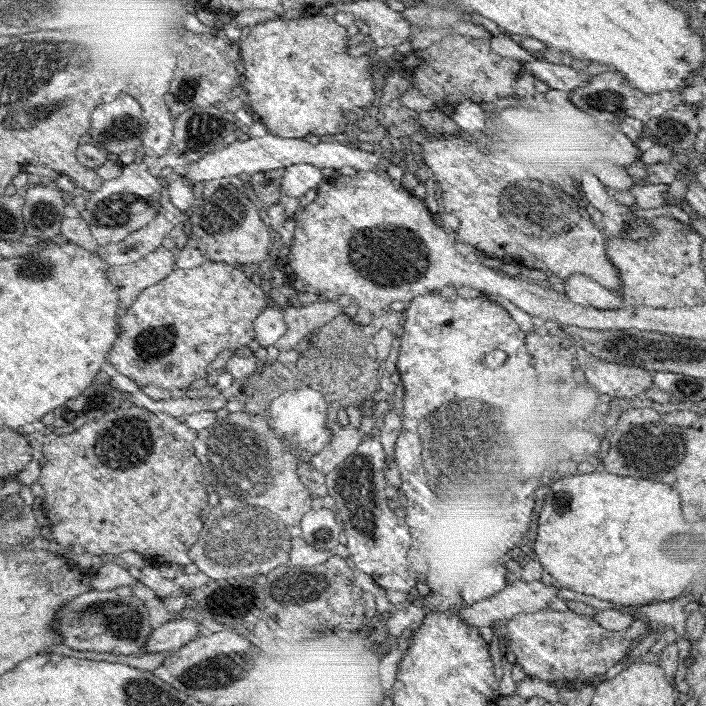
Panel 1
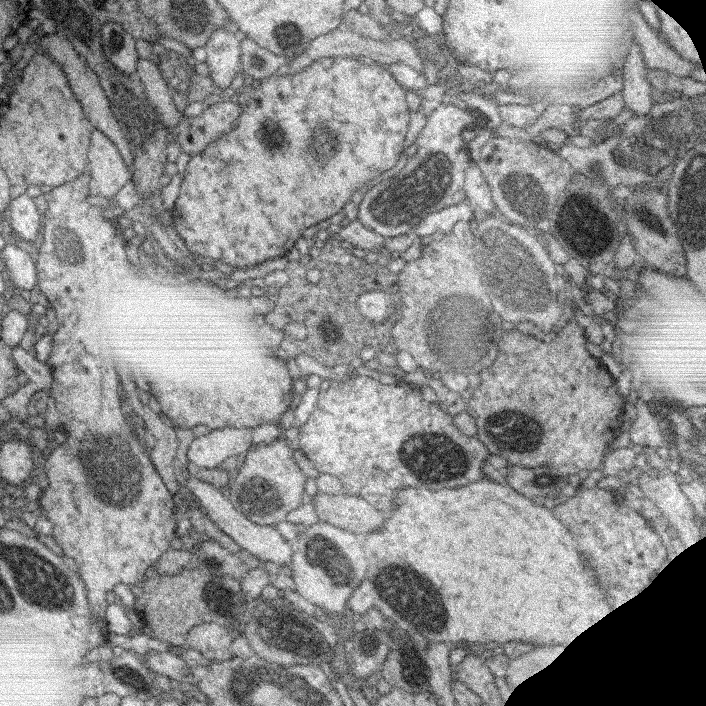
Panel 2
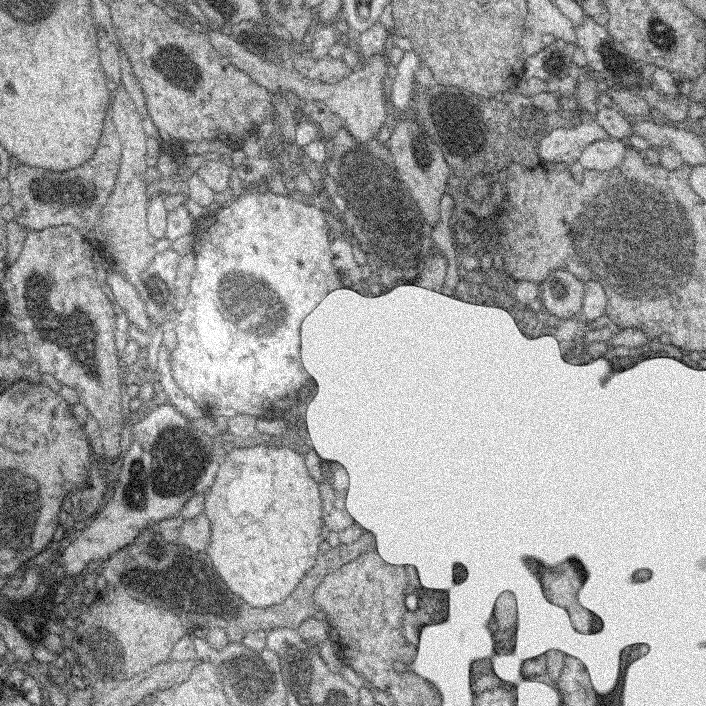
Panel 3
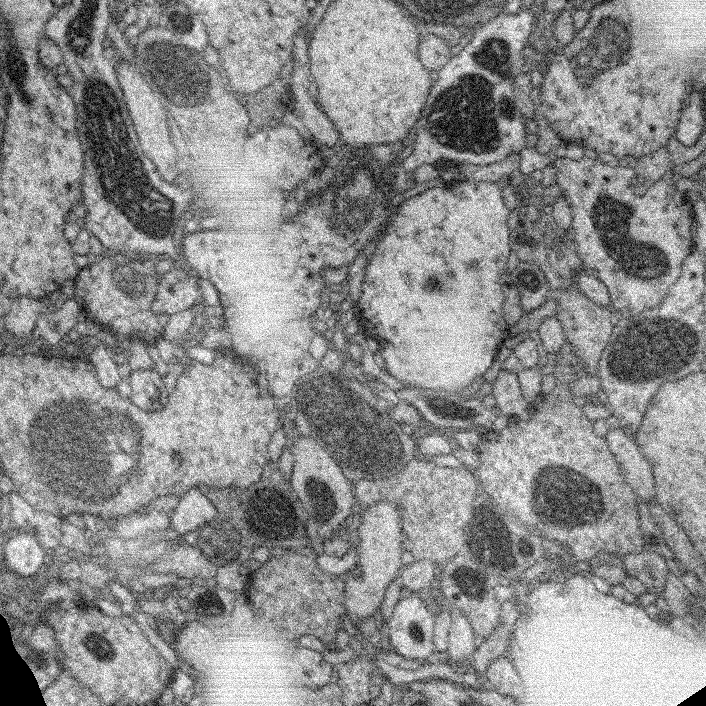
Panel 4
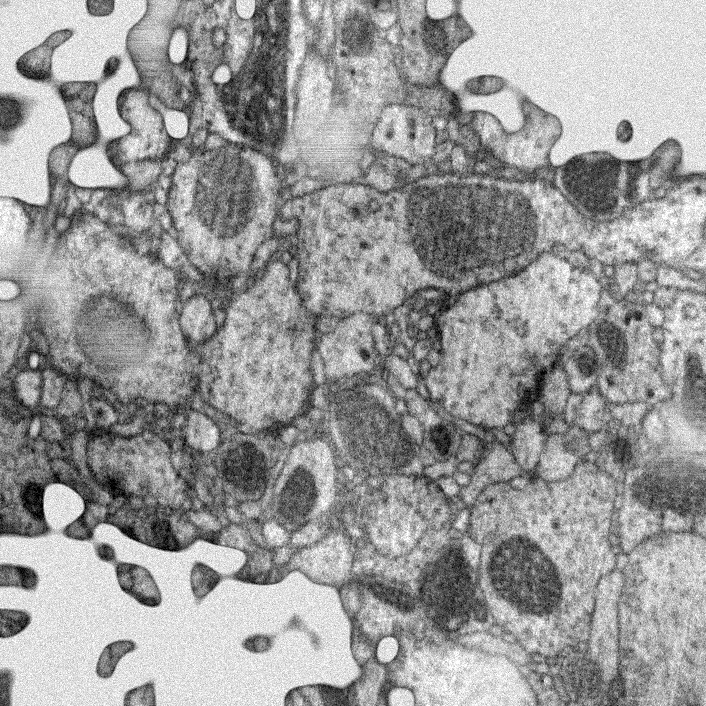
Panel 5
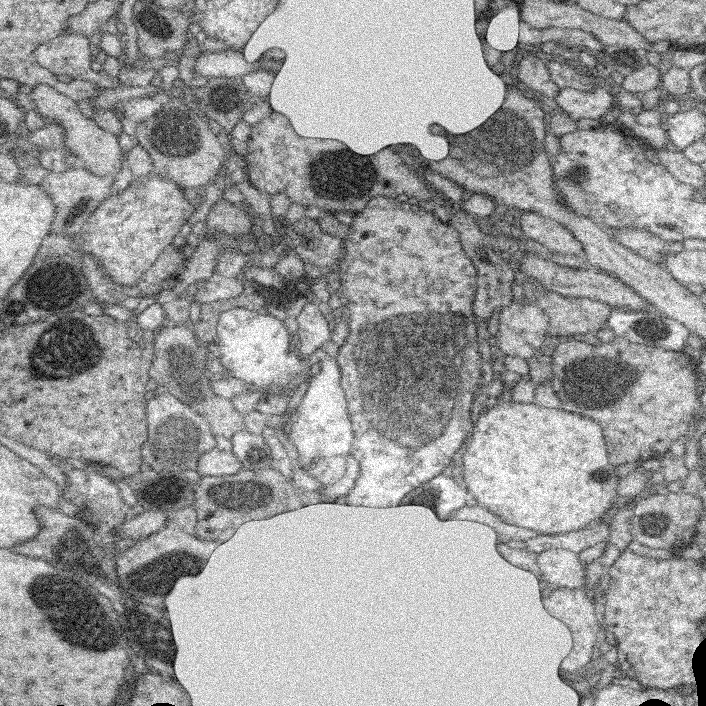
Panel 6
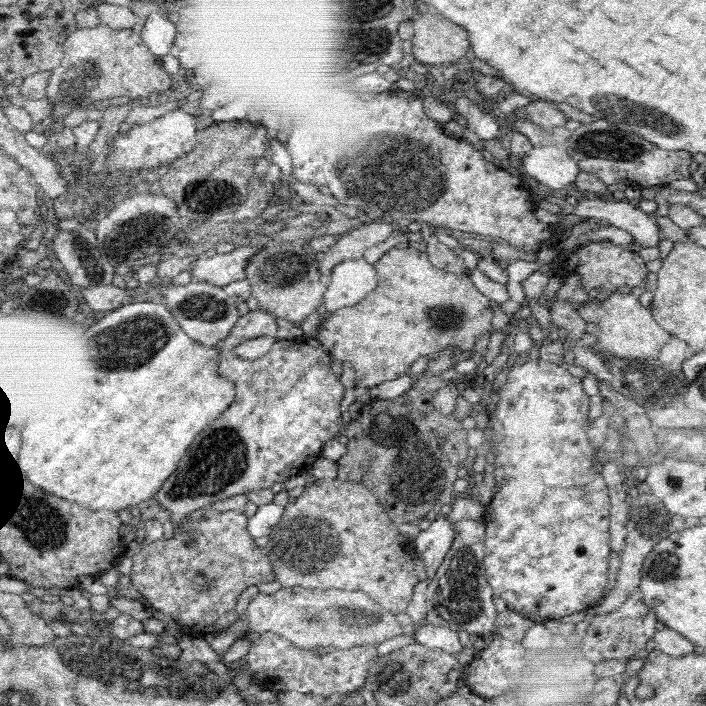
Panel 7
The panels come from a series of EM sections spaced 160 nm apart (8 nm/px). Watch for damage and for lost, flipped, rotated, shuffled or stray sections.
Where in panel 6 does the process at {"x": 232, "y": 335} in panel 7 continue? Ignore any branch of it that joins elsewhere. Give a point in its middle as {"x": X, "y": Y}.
{"x": 77, "y": 191}

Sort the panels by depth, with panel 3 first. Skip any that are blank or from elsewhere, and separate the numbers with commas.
3, 4, 5, 6, 1, 2, 7

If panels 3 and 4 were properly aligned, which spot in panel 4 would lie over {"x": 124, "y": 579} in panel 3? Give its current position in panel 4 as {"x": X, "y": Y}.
{"x": 489, "y": 2}

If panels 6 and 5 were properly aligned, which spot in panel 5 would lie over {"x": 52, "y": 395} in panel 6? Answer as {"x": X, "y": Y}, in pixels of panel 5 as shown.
{"x": 571, "y": 561}

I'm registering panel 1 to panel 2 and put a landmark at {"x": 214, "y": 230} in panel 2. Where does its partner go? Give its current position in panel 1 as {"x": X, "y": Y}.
{"x": 471, "y": 341}

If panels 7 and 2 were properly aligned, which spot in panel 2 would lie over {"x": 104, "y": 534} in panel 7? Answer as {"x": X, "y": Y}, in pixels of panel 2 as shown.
{"x": 570, "y": 496}

